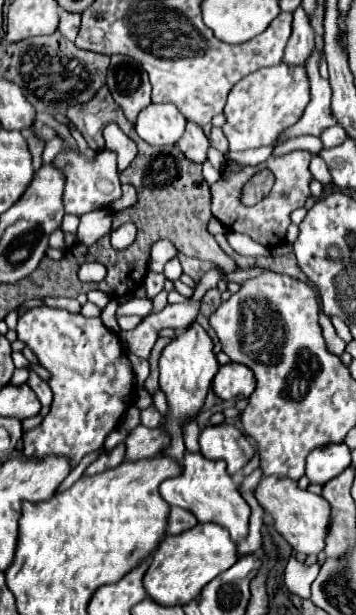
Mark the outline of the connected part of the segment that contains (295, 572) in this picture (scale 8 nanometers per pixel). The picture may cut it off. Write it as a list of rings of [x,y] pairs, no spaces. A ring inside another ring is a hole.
[[[290,557],[284,571],[284,583],[288,591],[300,595],[302,599],[310,599],[310,583],[317,577],[319,570],[320,563],[306,565],[306,563],[300,563],[296,557]]]

